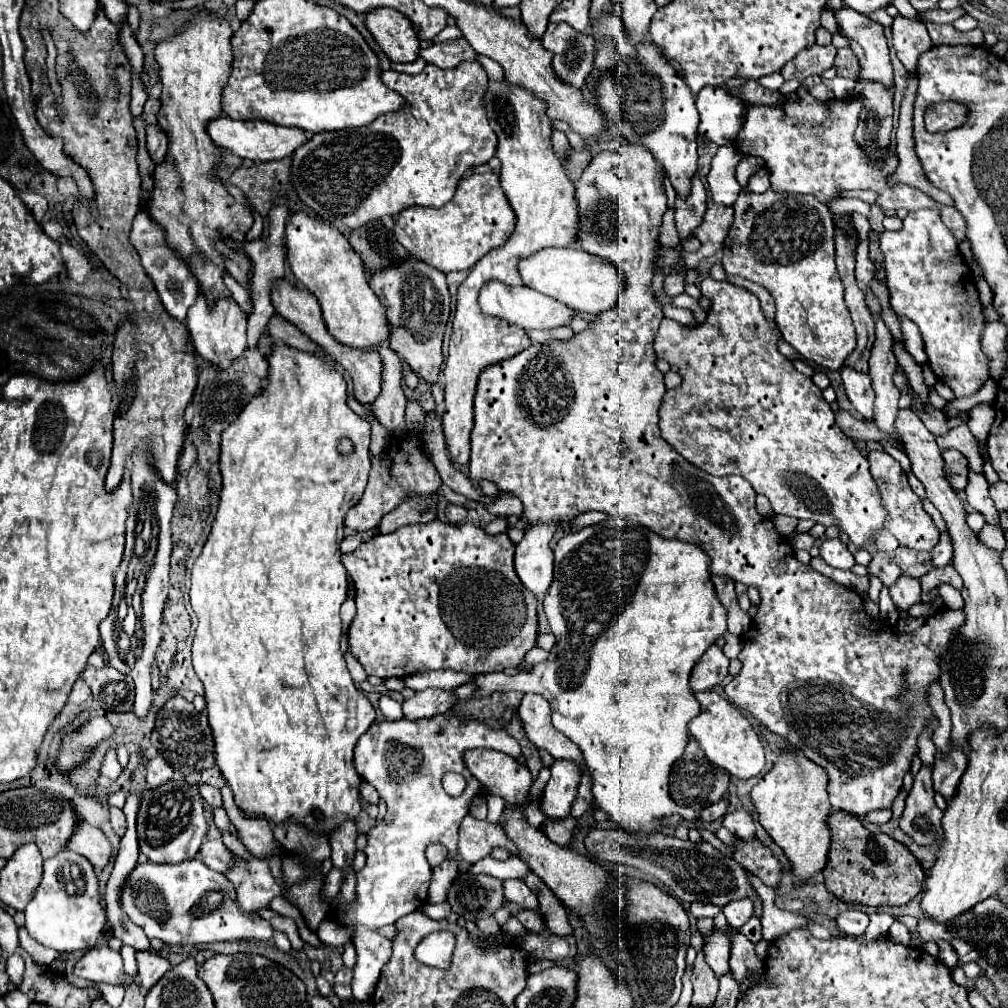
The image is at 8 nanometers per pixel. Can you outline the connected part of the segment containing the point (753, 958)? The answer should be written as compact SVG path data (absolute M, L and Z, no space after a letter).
M734 932L730 948L730 970L738 982L744 980L748 972L756 972L758 976L764 974L764 960L760 960L754 952L754 944L748 942L748 938L742 932Z

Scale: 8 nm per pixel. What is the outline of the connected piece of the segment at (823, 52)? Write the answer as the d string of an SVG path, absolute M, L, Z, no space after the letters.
M832 44L828 46L810 46L802 52L798 52L780 72L784 76L784 80L798 80L798 82L804 82L808 76L814 76L814 74L822 74L824 70L828 70L832 66L836 58L836 48Z

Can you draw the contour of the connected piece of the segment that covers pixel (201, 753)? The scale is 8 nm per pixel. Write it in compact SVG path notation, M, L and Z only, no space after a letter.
M180 694L174 696L158 712L156 728L152 732L152 744L158 746L166 758L166 762L170 762L170 766L174 766L174 770L182 772L184 776L214 766L214 740L210 736L208 718L202 714L196 714L194 706L190 702L186 702Z

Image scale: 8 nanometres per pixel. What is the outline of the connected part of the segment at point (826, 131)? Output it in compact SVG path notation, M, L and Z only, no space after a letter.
M806 88L798 90L798 102L790 102L786 100L784 104L778 106L760 106L760 104L746 104L746 114L744 114L744 122L740 126L740 132L736 136L736 148L744 154L744 156L760 156L766 162L766 168L772 174L772 188L778 192L796 192L796 194L812 194L816 196L820 202L828 202L830 198L838 196L838 190L874 190L878 192L876 198L876 206L886 212L886 210L894 210L894 208L906 208L906 210L916 210L916 208L930 208L930 206L938 206L944 224L952 230L952 234L956 236L958 242L962 242L966 238L966 222L964 216L958 214L956 208L950 206L942 206L936 204L930 196L924 194L918 188L912 188L908 184L888 184L888 176L896 172L898 168L898 158L891 151L887 150L882 160L874 160L869 158L863 151L858 142L854 140L854 132L858 126L858 114L860 114L860 102L856 98L846 98L846 100L828 100L828 102L820 102L816 98L812 98Z

